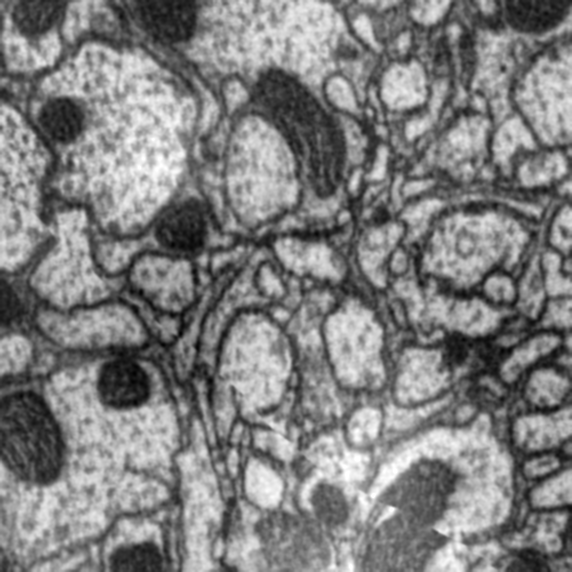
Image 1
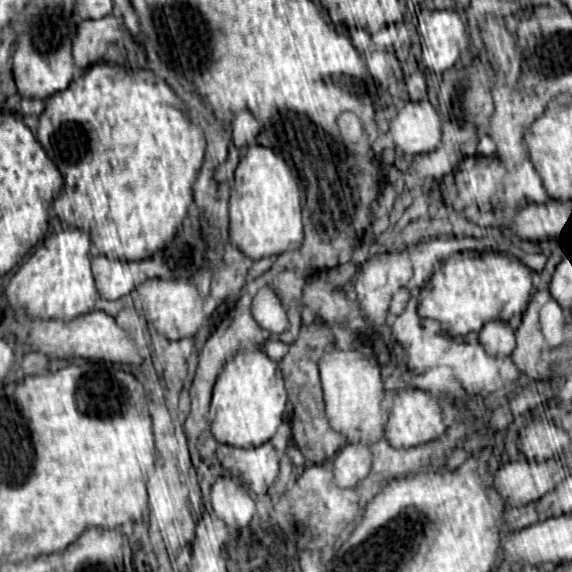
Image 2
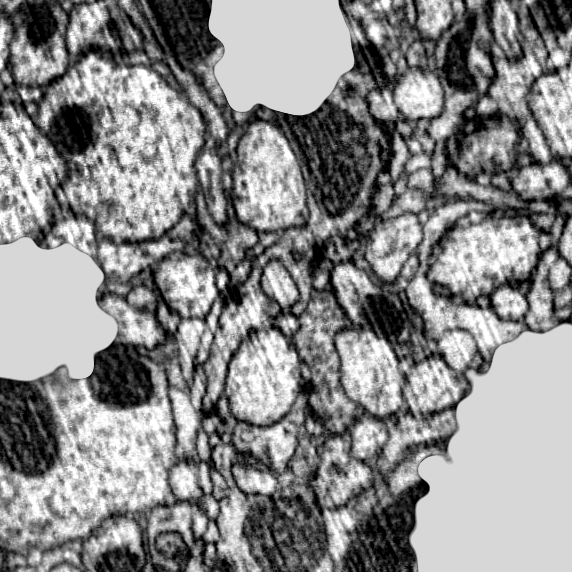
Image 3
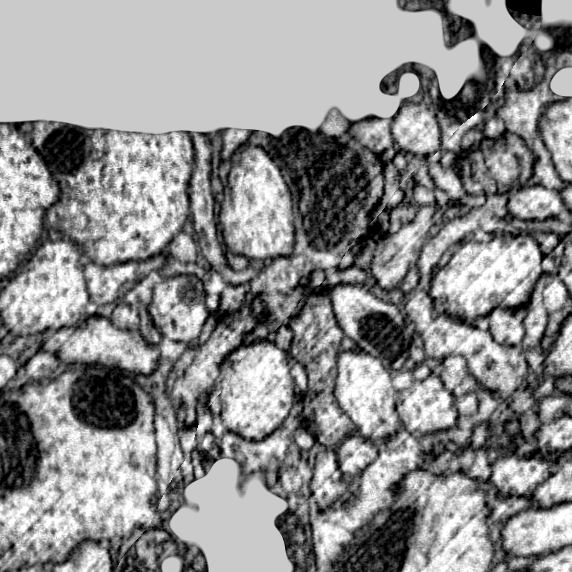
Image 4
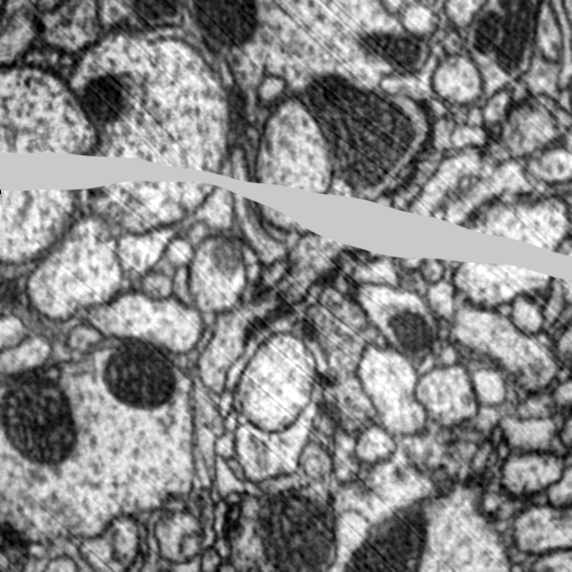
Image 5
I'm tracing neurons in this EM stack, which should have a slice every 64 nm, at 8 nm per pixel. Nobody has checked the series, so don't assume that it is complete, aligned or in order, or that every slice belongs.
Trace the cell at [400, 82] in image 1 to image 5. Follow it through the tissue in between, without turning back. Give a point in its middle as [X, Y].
[457, 81]

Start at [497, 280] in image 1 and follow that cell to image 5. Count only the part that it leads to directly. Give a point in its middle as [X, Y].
[528, 317]

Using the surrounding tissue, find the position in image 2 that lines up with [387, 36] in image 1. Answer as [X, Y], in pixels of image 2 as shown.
[399, 77]

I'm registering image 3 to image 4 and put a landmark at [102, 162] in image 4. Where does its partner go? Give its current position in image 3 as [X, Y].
[110, 141]

